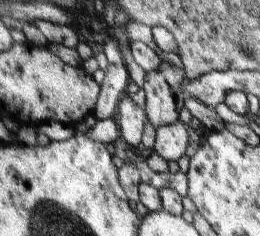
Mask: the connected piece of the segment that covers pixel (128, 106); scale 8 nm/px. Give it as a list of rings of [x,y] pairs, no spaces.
[[[123,95],[116,115],[123,146],[135,151],[136,146],[143,139],[143,129],[145,129],[147,119],[146,108],[139,107],[133,99]]]

